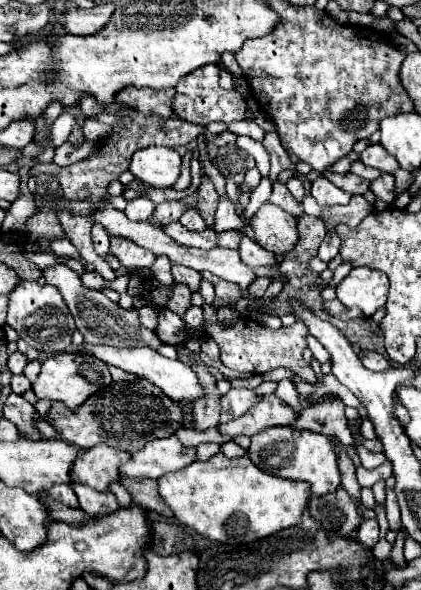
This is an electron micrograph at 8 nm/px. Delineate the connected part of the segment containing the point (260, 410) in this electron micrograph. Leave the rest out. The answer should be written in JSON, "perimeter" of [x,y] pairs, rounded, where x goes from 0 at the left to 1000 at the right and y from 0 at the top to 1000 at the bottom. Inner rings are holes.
{"perimeter":[[[627,668],[580,705],[523,719],[518,725],[527,736],[542,736],[551,742],[570,736],[603,739],[641,722],[684,722],[703,708],[708,698],[698,698],[684,685],[675,685],[656,668]]]}

